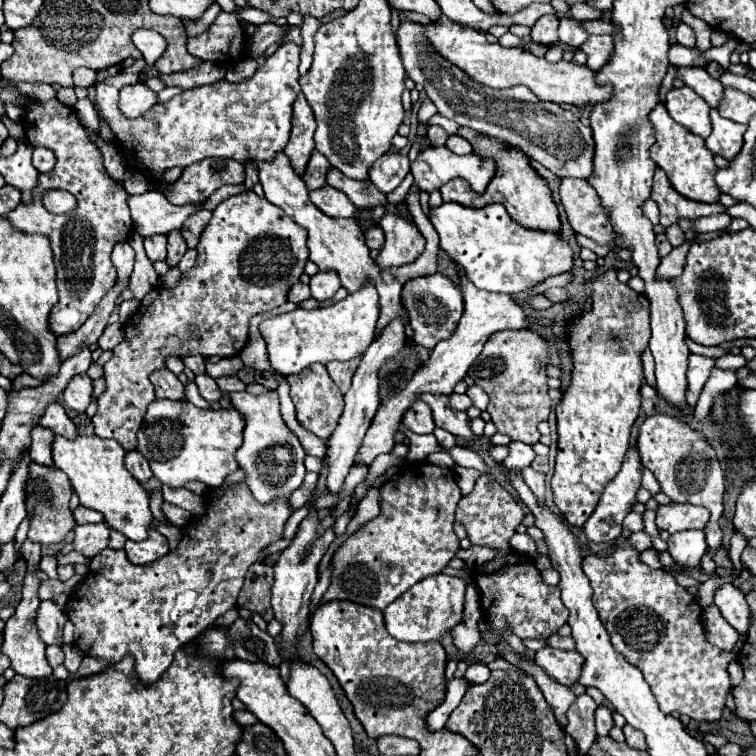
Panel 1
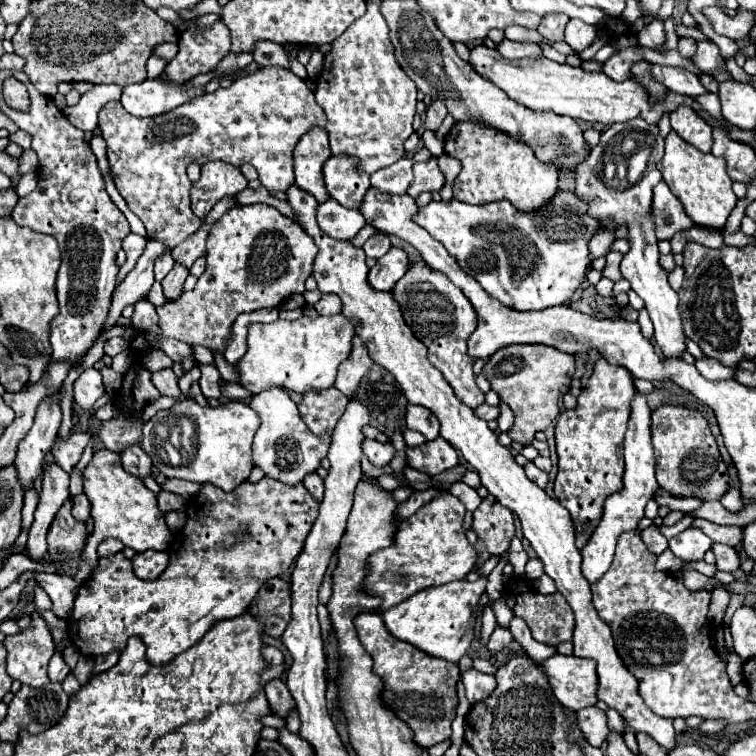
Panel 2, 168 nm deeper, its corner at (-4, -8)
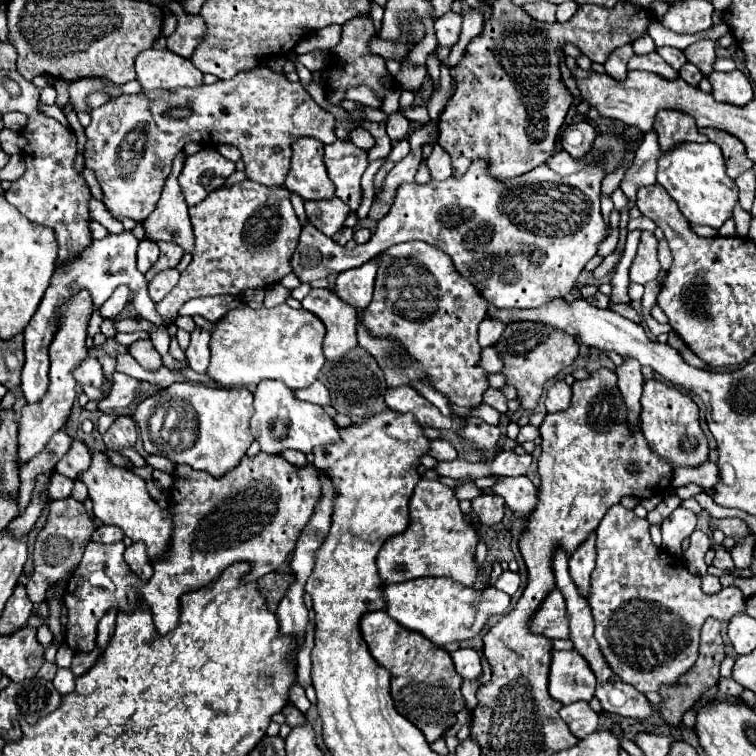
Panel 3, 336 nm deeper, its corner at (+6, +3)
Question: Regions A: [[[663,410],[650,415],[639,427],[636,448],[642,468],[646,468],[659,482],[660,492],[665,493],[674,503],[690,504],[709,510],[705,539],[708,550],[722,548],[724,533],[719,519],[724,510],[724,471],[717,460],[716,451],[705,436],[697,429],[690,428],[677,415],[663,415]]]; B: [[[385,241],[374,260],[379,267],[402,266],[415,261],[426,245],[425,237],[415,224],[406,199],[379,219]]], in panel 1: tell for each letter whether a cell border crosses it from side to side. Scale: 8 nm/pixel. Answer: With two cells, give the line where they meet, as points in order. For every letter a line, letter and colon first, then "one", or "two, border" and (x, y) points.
A: one
B: one

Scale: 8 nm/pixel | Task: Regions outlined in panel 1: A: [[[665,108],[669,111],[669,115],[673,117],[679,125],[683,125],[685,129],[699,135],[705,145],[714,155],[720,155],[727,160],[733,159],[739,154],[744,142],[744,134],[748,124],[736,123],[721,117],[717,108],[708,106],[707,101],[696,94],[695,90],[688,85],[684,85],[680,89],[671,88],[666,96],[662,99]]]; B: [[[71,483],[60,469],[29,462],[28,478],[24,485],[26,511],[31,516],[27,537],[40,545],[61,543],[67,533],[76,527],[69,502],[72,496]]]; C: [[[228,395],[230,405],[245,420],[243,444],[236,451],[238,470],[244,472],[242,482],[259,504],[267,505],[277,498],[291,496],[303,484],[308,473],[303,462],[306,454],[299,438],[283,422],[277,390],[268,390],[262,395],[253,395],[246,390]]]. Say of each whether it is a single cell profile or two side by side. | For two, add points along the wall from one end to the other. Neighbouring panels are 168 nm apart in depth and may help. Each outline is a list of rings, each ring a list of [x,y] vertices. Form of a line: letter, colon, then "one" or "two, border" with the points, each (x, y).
A: two, border (711, 108), (709, 112), (711, 130), (704, 140)
B: one
C: one

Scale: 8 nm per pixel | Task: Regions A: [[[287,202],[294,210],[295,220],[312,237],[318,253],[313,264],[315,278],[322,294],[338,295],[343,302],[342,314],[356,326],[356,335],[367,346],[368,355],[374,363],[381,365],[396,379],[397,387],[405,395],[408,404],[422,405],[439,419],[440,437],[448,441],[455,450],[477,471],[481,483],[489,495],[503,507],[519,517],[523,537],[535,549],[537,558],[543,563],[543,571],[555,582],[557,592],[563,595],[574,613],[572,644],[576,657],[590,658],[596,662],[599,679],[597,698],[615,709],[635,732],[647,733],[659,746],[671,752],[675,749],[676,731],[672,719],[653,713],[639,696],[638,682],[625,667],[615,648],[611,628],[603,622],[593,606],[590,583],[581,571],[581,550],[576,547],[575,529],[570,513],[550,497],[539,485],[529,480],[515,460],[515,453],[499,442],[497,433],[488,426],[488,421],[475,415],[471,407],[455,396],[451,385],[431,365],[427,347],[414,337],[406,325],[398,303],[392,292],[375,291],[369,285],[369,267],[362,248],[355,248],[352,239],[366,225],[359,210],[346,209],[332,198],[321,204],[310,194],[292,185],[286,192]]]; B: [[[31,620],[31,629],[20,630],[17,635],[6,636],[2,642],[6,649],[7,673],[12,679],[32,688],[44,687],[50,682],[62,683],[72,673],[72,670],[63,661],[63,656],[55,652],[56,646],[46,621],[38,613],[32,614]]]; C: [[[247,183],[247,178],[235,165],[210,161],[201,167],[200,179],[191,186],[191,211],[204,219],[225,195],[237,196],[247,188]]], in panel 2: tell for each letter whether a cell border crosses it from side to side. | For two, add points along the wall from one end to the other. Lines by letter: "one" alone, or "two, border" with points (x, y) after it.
A: two, border (318, 204), (315, 207), (315, 218), (318, 226), (337, 240), (350, 241)
B: two, border (55, 652), (47, 665), (47, 676), (50, 681)
C: one

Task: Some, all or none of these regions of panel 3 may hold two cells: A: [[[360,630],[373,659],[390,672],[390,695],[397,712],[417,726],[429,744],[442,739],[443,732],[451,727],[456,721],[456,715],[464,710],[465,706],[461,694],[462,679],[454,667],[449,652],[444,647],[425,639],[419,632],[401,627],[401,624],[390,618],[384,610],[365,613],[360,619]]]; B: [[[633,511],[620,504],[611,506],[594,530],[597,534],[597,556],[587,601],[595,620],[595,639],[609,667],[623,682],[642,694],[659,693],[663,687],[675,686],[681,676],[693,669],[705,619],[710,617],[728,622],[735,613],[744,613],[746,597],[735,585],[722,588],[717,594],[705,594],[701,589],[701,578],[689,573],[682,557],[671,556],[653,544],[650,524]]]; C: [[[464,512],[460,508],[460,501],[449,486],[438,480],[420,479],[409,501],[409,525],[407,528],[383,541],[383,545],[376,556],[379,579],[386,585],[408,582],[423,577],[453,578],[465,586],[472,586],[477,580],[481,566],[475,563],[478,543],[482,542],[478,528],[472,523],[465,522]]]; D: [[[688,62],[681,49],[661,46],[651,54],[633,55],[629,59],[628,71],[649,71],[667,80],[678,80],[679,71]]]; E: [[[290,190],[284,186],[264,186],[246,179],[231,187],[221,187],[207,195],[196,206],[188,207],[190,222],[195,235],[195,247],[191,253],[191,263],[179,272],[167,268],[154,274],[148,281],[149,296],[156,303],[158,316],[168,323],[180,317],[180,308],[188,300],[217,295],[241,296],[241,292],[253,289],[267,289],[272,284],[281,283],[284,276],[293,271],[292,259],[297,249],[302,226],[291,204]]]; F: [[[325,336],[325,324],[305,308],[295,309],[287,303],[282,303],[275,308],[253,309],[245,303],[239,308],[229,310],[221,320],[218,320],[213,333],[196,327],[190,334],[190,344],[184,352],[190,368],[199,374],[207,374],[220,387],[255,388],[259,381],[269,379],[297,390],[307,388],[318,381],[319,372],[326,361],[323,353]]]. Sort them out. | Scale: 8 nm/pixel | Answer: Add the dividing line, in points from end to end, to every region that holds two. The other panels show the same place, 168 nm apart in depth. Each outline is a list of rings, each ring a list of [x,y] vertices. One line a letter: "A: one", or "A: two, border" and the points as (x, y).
A: one
B: one
C: one
D: two, border (656, 50), (666, 61), (678, 69)
E: two, border (180, 272), (173, 287), (156, 303)
F: two, border (211, 333), (208, 343), (209, 362), (206, 367), (206, 373)

